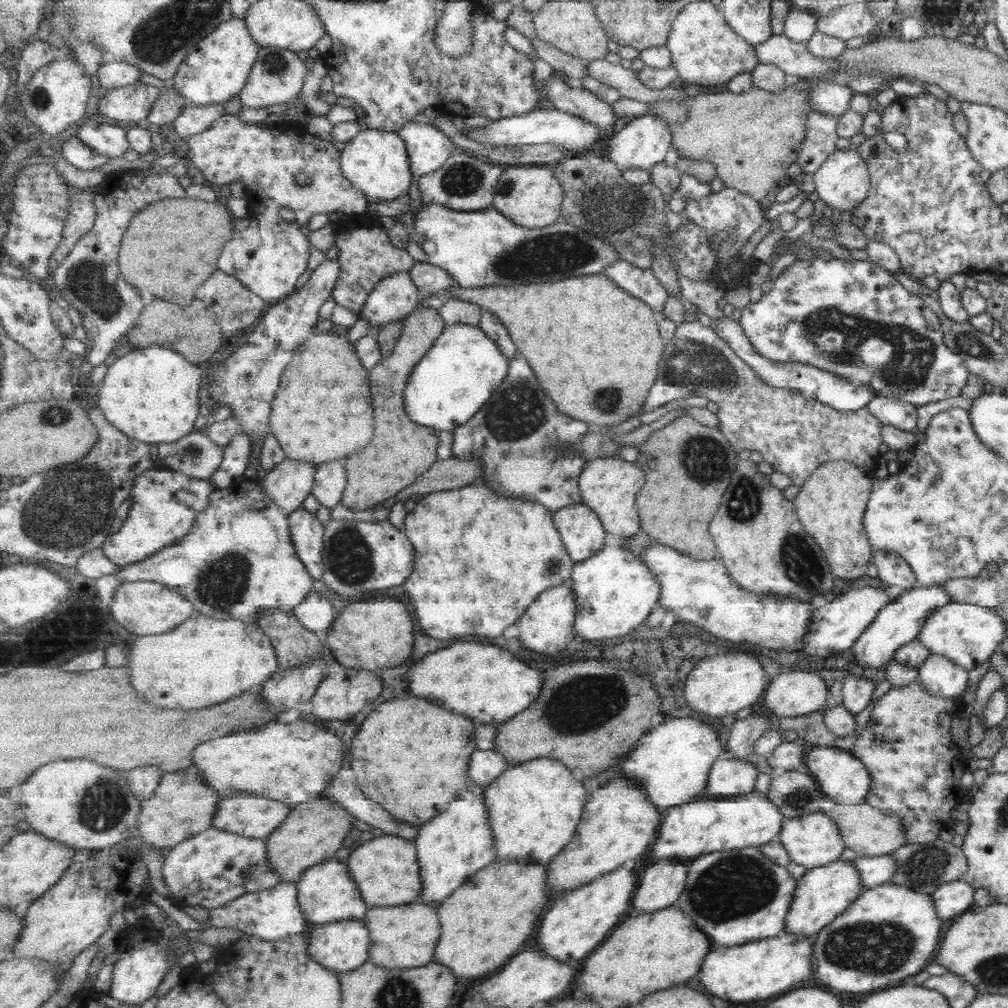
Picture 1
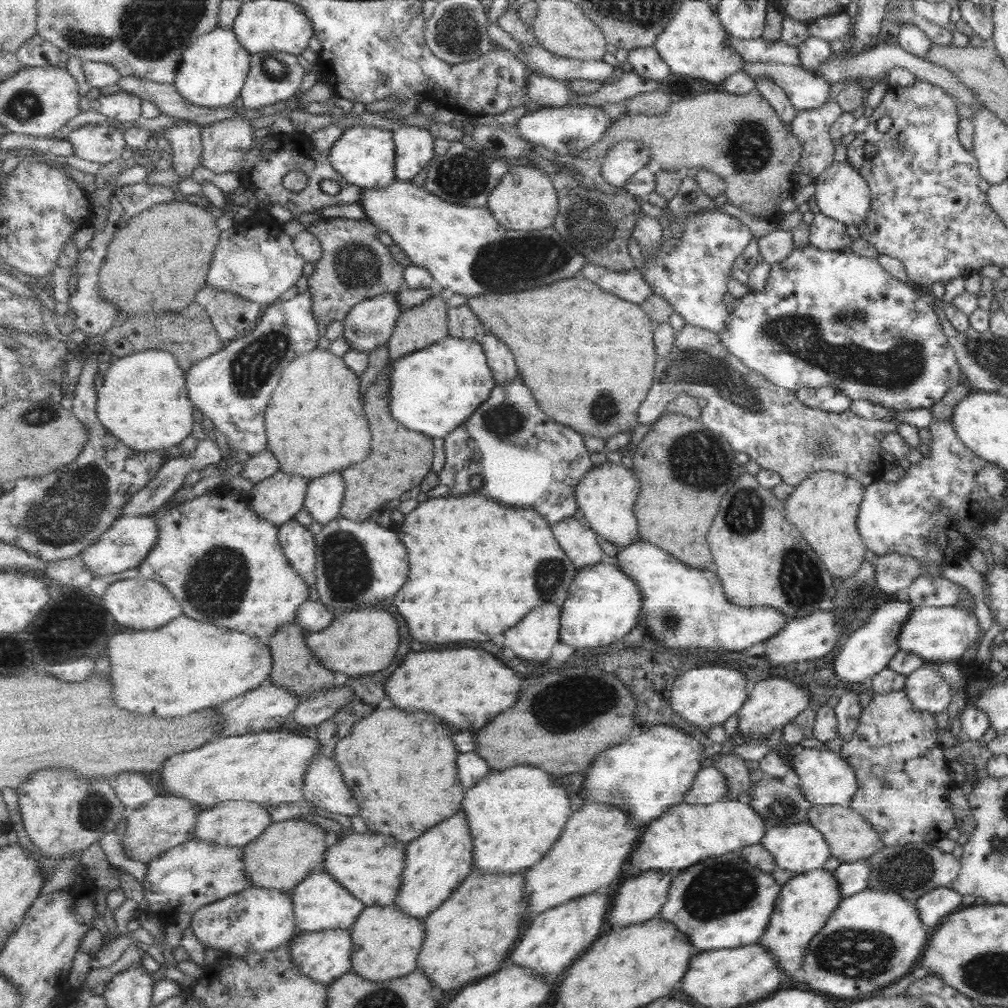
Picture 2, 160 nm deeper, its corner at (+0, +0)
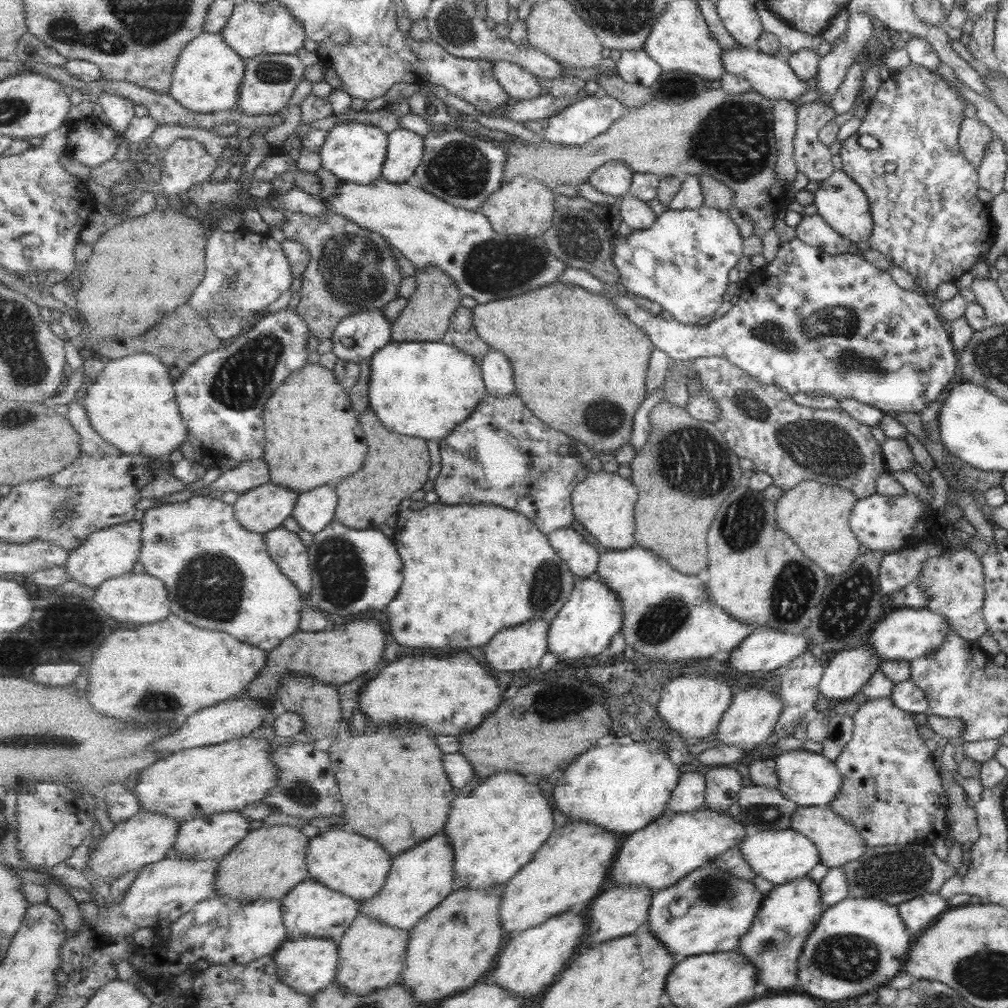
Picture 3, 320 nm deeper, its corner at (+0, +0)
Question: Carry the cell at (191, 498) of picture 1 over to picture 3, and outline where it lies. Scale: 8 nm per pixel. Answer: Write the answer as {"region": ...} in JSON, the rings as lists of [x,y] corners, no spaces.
{"region":[[[137,520],[90,534],[83,546],[70,552],[63,568],[64,573],[72,576],[73,581],[91,588],[97,588],[109,579],[130,573],[135,562],[140,560],[142,534],[141,522]]]}

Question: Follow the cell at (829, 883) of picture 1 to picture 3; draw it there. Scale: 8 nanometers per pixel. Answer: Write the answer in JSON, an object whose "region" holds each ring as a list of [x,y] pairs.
{"region":[[[807,876],[785,884],[773,885],[766,892],[748,932],[740,938],[740,944],[736,949],[759,970],[757,979],[761,981],[764,989],[793,990],[793,984],[798,982],[795,980],[795,972],[801,947],[823,911],[820,890]]]}

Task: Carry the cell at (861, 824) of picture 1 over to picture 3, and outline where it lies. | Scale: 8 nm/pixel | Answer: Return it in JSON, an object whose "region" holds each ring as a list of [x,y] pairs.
{"region":[[[799,805],[789,817],[788,828],[808,838],[816,846],[819,863],[829,869],[841,867],[847,862],[861,858],[861,854],[865,854],[867,848],[855,828],[833,812],[830,806]]]}

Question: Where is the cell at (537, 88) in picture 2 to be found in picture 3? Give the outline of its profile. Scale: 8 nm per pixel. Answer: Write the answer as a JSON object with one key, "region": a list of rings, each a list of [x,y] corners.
{"region":[[[494,61],[497,80],[505,86],[505,90],[520,100],[531,100],[548,94],[540,80],[520,64],[509,61]]]}

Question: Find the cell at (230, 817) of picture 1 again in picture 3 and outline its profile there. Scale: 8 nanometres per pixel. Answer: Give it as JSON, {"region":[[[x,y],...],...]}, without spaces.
{"region":[[[239,811],[217,813],[211,816],[203,814],[199,818],[194,818],[181,824],[171,855],[175,858],[187,860],[207,861],[214,859],[220,862],[251,833],[250,830],[251,819],[241,816]]]}

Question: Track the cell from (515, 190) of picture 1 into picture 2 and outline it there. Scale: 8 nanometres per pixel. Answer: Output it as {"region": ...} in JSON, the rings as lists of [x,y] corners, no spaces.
{"region":[[[519,162],[493,189],[487,207],[507,230],[538,231],[554,226],[560,213],[560,198],[553,178],[527,162]]]}

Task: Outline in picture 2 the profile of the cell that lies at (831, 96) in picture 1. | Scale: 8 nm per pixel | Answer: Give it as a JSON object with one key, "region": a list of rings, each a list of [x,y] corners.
{"region":[[[749,61],[745,62],[741,69],[754,82],[762,76],[776,82],[796,111],[817,108],[829,100],[827,93],[830,83],[801,67],[774,62]]]}

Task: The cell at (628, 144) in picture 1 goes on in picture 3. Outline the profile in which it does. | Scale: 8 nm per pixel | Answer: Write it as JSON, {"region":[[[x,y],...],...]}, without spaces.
{"region":[[[612,161],[601,166],[590,177],[590,184],[598,191],[611,196],[629,194],[635,171],[622,161]]]}

